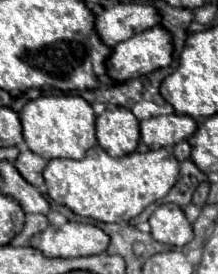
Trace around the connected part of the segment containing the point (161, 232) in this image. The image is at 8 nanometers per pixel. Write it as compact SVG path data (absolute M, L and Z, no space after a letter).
M161 204L149 218L151 236L169 246L185 246L193 240L193 228L177 204Z

